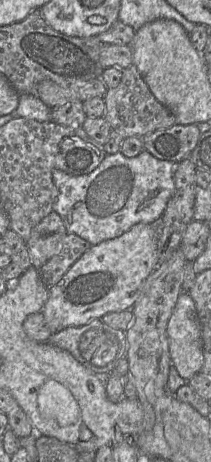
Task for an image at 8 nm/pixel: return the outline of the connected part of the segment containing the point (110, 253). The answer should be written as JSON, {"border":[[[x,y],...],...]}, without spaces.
{"border":[[[160,217],[151,224],[137,223],[119,237],[91,246],[57,284],[48,288],[49,297],[41,312],[50,330],[57,333],[67,327],[84,326],[91,320],[101,319],[110,312],[132,310],[146,279],[158,265],[158,240],[161,232]]]}

